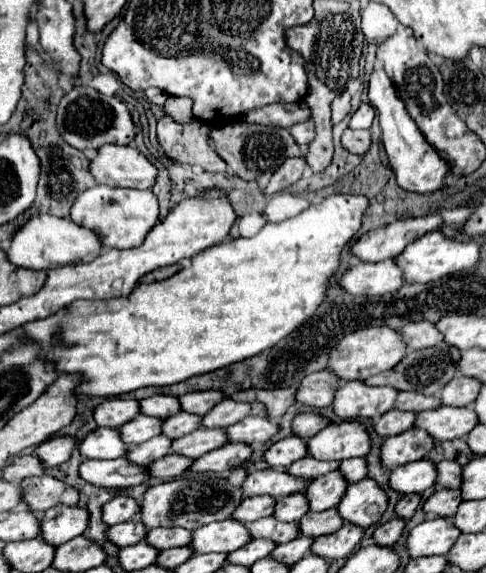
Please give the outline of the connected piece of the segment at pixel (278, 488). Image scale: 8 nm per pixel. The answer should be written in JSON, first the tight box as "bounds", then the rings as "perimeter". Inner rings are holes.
{"bounds":[241,469,311,499],"perimeter":[[[263,469],[263,471],[253,471],[247,475],[245,483],[241,485],[245,497],[253,495],[271,495],[275,499],[287,497],[293,493],[303,491],[311,481],[305,477],[295,477],[287,471],[277,471],[277,469]]]}

